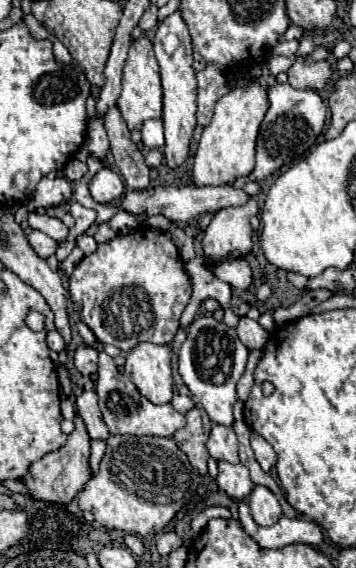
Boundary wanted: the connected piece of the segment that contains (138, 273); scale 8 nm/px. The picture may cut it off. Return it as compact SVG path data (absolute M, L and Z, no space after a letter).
M139 227L133 233L117 235L107 243L99 243L97 251L83 257L69 277L71 301L79 311L79 319L93 331L101 345L109 343L127 353L141 341L169 345L179 329L179 319L191 301L191 277L185 271L185 263L179 257L177 245L167 233L151 231L149 227Z

